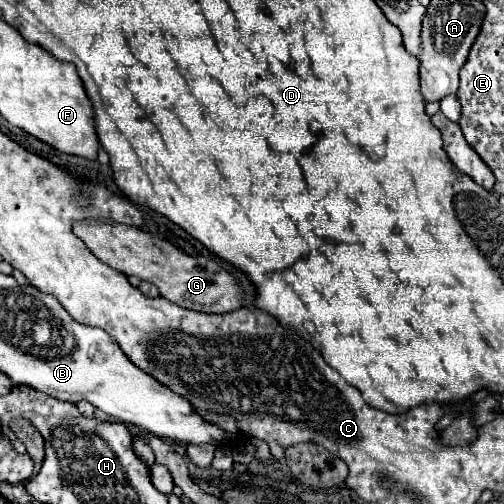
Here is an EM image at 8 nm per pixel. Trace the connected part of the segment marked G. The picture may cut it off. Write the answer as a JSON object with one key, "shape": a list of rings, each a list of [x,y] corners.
{"shape":[[[76,221],[74,235],[80,237],[100,261],[124,275],[136,275],[142,281],[154,283],[164,299],[180,307],[202,313],[230,313],[242,307],[240,285],[216,261],[190,257],[166,241],[156,245],[144,229],[114,221]]]}

